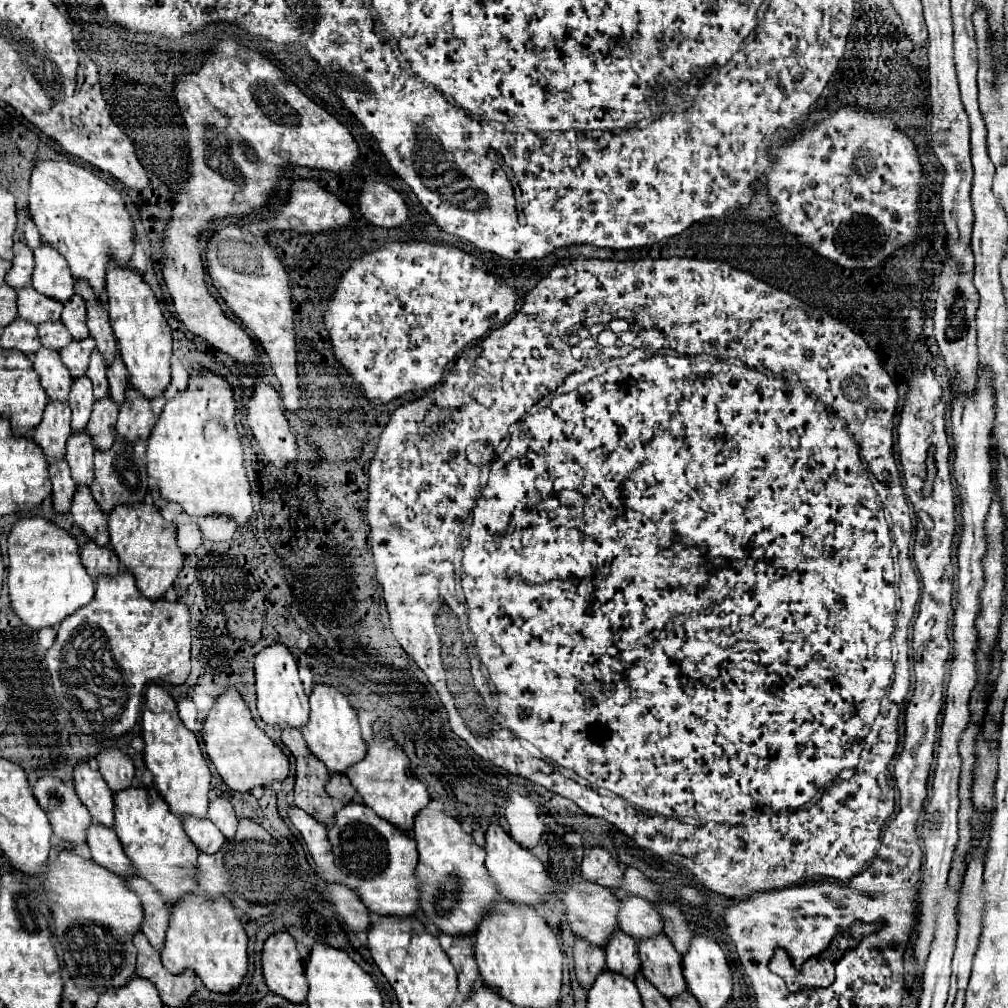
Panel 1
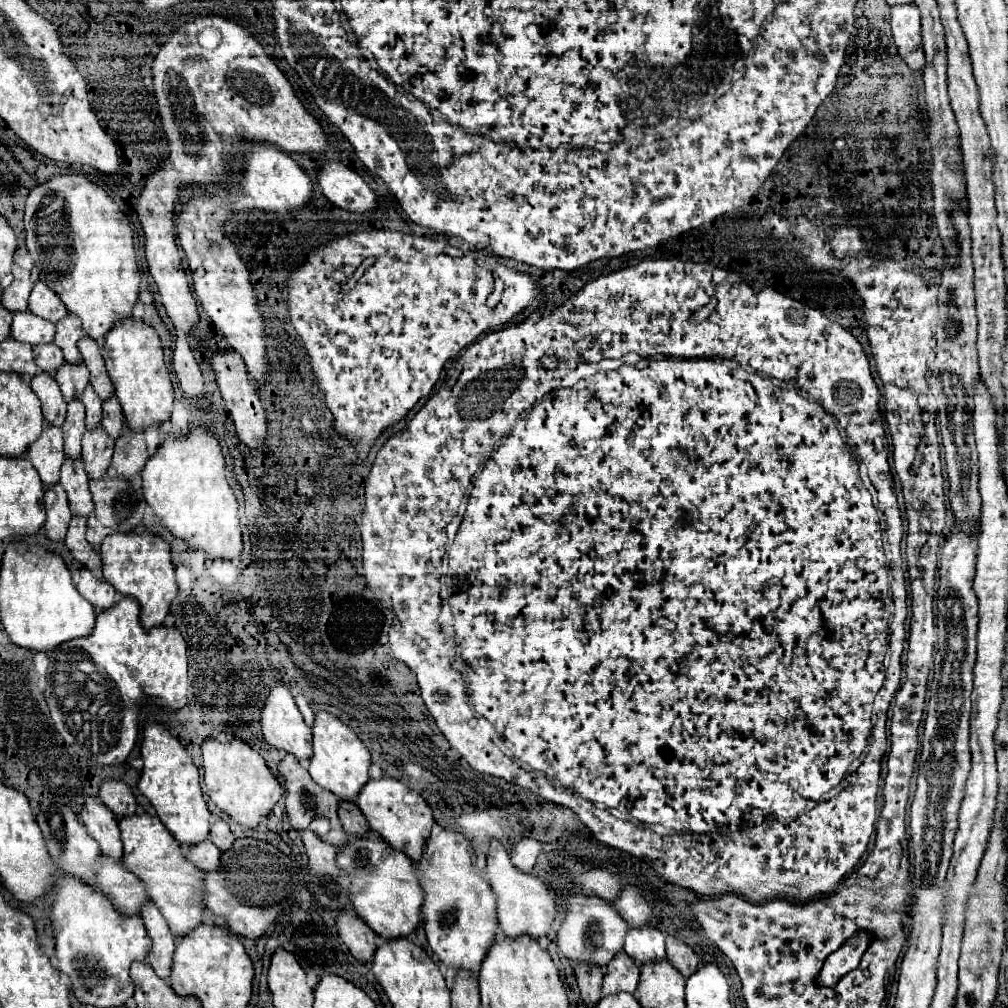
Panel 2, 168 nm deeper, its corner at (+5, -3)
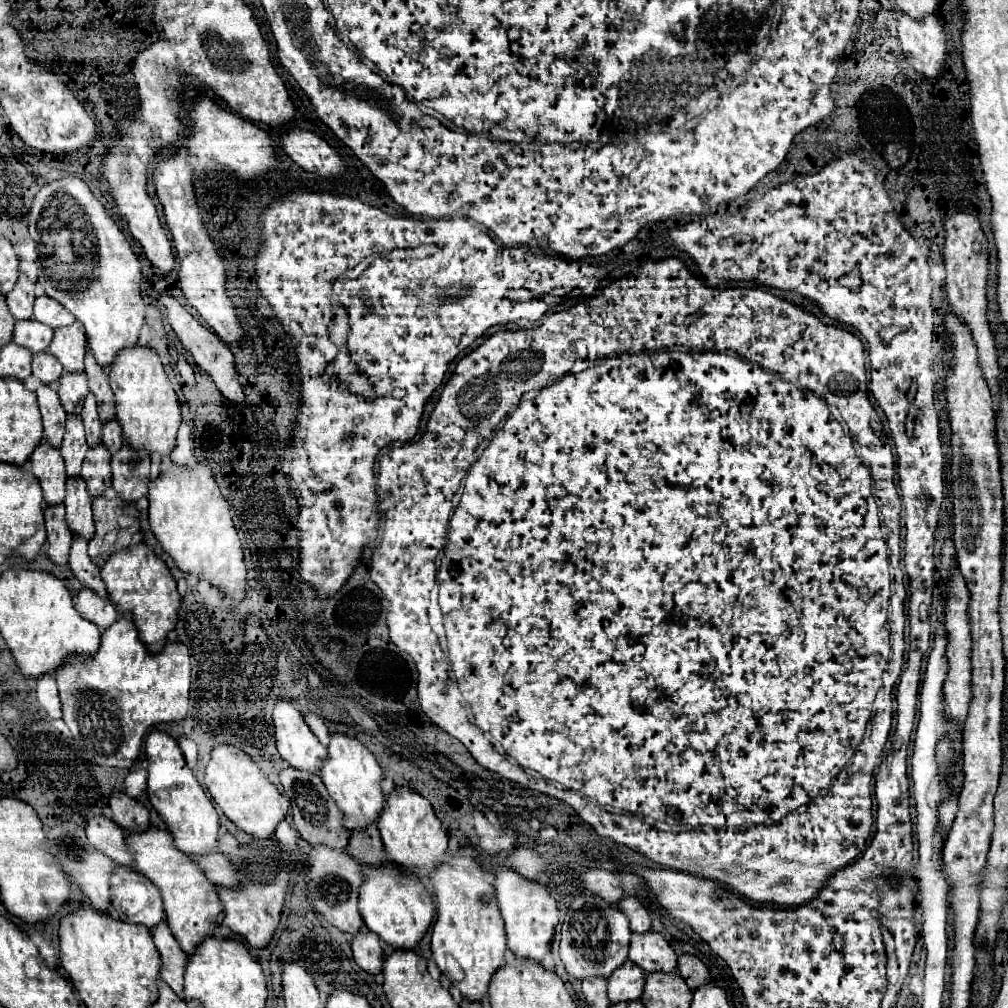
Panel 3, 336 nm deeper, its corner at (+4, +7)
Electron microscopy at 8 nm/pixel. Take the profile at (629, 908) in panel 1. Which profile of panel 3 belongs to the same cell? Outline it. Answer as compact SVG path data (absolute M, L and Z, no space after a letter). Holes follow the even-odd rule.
M658 932L648 934L632 934L630 944L630 962L642 968L646 974L650 972L674 972L678 964L676 952Z

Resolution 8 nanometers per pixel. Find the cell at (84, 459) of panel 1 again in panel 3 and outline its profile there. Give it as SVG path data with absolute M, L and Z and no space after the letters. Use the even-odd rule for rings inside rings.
M68 478L66 482L66 524L76 538L90 540L94 536L94 520L92 520L92 500L86 490L86 482L82 478Z

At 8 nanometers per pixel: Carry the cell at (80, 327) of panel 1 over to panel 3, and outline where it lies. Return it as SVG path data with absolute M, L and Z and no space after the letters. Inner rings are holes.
M74 322L72 326L54 332L50 354L54 354L54 358L64 366L64 372L84 372L86 350L88 346L82 322Z

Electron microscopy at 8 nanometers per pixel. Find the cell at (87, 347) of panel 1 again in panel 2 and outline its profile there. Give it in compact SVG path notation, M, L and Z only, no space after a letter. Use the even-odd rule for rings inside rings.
M63 364L57 372L55 372L55 380L61 386L63 398L65 402L79 398L83 388L89 382L89 370L85 368L85 364Z

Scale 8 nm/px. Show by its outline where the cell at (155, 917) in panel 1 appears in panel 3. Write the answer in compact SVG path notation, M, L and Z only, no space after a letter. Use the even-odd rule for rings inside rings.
M166 922L158 924L152 932L154 936L154 944L162 956L162 970L160 970L160 978L180 996L182 994L182 986L184 986L184 970L186 970L186 960L188 956L180 950L176 938L172 936L170 928Z

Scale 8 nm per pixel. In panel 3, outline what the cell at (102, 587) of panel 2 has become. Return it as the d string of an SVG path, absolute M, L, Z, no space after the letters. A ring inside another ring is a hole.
M84 588L76 596L76 610L82 614L82 618L94 622L100 630L106 630L106 626L112 626L112 622L118 620L118 610L108 598L96 596L92 590Z

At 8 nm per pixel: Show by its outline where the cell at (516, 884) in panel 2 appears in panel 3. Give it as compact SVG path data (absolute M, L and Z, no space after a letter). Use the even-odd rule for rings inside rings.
M496 868L494 870L494 888L498 906L502 912L502 918L506 922L506 936L508 936L508 948L514 952L520 960L534 960L540 962L550 952L550 942L558 924L558 908L556 900L548 894L544 886L538 882L528 882L522 876L518 876L510 868Z

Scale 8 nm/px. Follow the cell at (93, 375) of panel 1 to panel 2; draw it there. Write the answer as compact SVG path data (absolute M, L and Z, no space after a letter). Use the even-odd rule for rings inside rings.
M87 384L81 400L87 408L87 428L95 428L101 422L101 398L97 396L97 392L93 392L91 384Z

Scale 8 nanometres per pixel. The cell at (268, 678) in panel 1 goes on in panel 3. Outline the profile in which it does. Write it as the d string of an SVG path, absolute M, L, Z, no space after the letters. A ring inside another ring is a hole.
M278 702L272 718L276 748L282 760L296 770L320 772L322 762L326 760L326 748L312 734L304 716L290 702Z

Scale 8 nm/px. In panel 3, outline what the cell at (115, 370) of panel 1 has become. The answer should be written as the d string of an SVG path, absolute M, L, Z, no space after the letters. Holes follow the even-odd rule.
M110 420L104 424L104 430L102 430L102 444L114 454L118 448L122 448L122 430L118 426L116 420Z

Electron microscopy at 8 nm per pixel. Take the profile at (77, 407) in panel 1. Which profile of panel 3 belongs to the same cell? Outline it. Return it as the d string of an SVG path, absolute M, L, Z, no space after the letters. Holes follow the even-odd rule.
M72 414L66 420L66 434L64 434L62 448L60 448L60 454L62 454L64 464L66 464L66 474L70 478L80 476L80 466L84 462L86 452L88 452L88 444L84 438L82 420L80 420L80 416Z

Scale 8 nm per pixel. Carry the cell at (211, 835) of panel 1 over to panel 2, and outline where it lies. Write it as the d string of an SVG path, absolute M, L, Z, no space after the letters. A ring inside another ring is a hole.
M207 838L203 840L203 844L197 844L193 848L183 848L185 858L191 860L197 868L201 870L217 870L219 868L219 848Z

